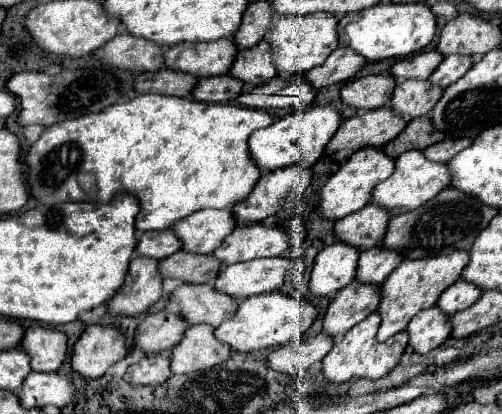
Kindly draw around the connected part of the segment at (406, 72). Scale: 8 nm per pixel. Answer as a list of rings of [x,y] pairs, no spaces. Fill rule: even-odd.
[[[423,51],[423,53],[415,53],[409,55],[401,61],[397,61],[391,67],[391,75],[401,81],[401,79],[427,79],[437,65],[441,63],[441,53],[433,53],[433,51]]]

